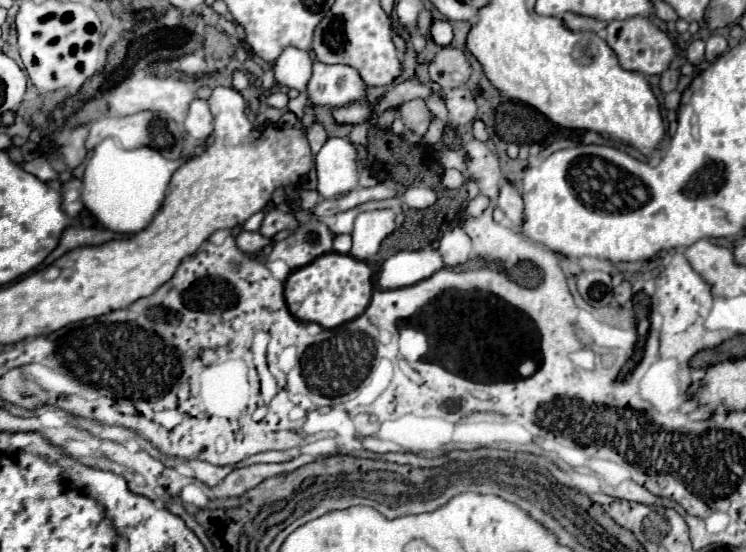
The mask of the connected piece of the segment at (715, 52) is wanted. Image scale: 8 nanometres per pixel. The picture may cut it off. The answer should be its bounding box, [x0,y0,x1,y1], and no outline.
[706,34,728,62]

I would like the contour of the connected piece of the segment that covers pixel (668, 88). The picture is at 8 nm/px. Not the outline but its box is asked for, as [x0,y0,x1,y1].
[660,68,680,94]

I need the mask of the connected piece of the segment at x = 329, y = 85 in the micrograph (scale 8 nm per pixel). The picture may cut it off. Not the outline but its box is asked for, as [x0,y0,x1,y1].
[306,62,366,106]

